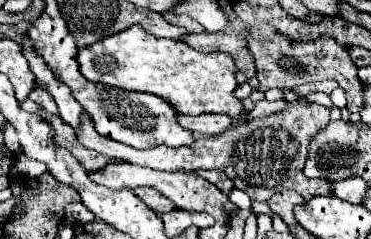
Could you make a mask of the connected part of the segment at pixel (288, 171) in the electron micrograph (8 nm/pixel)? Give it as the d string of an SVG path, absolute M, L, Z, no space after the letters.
M299 100L289 102L285 110L277 114L269 114L263 118L255 118L249 122L239 122L225 130L219 136L197 136L197 140L191 146L155 146L149 150L137 150L127 144L115 142L111 138L103 138L93 126L87 114L81 116L81 126L77 128L77 138L83 146L123 162L131 162L137 166L163 170L163 172L197 172L197 170L221 170L225 172L233 182L235 188L249 194L255 202L267 202L275 192L281 190L295 190L305 200L311 200L315 196L331 196L331 184L323 178L307 178L303 173L303 167L307 159L307 148L315 134L327 126L329 122L329 110L321 104L301 104Z

